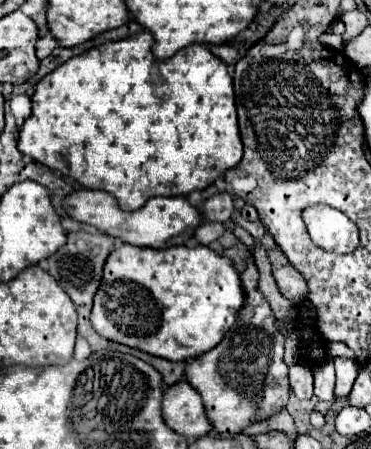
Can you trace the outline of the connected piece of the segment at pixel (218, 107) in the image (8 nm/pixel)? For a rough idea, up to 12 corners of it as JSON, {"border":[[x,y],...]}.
{"border":[[152,33],[44,75],[18,149],[122,211],[242,159],[232,77]]}

